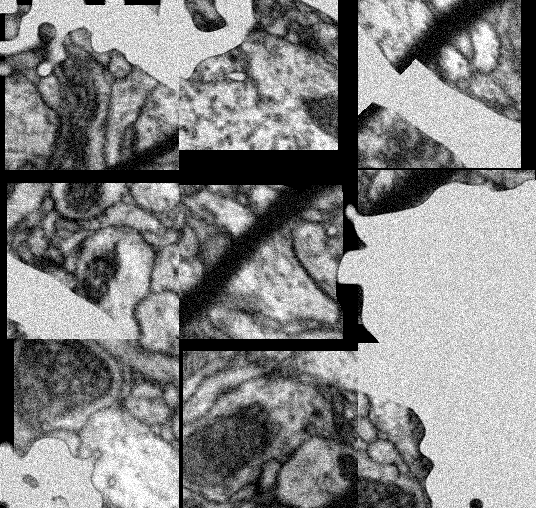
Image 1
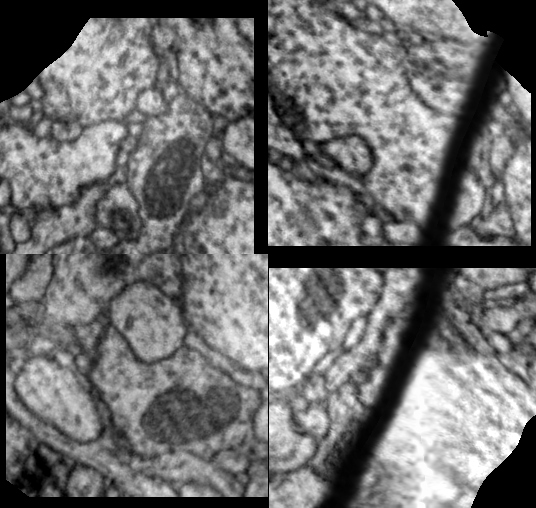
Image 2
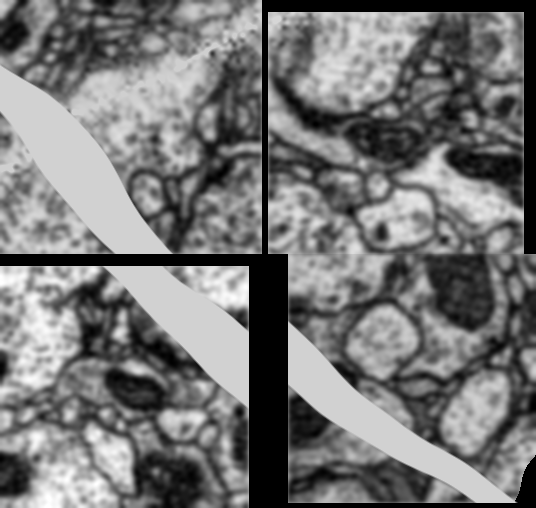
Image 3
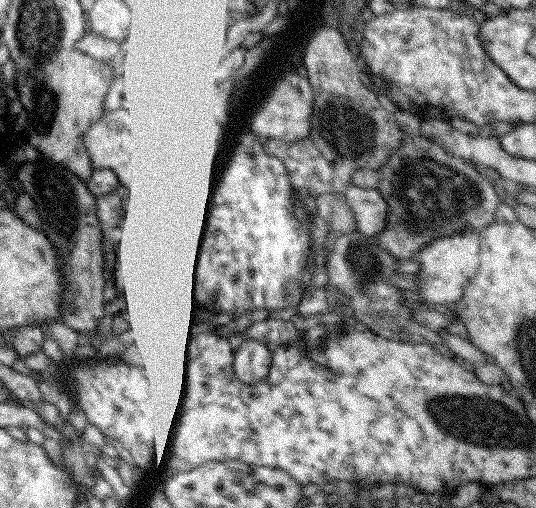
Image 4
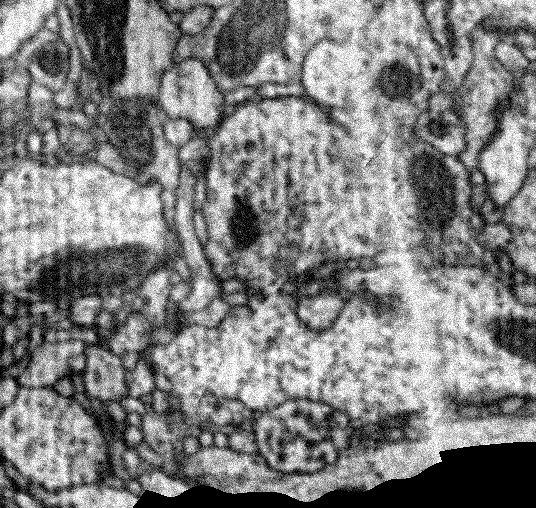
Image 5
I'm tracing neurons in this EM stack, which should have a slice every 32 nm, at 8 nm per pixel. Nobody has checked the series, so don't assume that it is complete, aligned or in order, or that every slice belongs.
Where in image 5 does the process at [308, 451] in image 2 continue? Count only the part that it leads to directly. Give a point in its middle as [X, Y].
[188, 91]

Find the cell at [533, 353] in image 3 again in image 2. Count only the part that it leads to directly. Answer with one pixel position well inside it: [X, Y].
[85, 483]

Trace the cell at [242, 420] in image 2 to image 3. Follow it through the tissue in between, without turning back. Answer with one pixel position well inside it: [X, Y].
[458, 324]

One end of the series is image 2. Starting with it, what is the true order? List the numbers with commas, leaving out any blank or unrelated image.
2, 5, 3, 4, 1

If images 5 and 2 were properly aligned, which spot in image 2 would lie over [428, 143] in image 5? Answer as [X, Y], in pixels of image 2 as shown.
[142, 217]

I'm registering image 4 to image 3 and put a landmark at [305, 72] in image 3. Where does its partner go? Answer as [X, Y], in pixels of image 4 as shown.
[44, 298]

